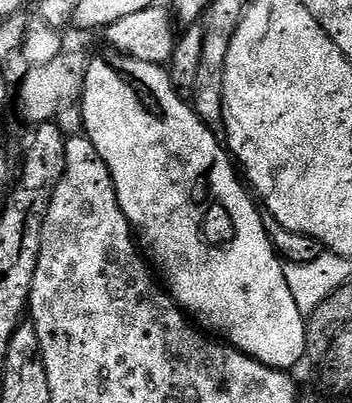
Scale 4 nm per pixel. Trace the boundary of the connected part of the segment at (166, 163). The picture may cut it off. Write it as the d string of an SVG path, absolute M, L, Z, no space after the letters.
M110 53L107 59L91 58L86 68L86 84L82 90L81 107L82 123L86 126L84 134L92 141L92 145L96 145L96 153L100 153L100 157L104 157L104 165L108 165L108 173L114 182L116 197L120 201L120 209L127 221L130 222L137 242L147 252L150 250L154 254L155 264L153 263L153 266L161 278L162 275L166 278L165 286L168 288L170 298L182 308L183 312L193 316L199 328L213 333L219 340L229 343L230 346L264 365L274 367L277 371L289 372L290 367L296 366L300 361L303 362L307 316L302 315L300 309L296 309L296 300L292 298L292 289L288 289L286 268L278 252L274 250L274 242L264 229L259 204L257 207L250 200L251 192L244 186L243 180L240 178L227 148L220 142L219 136L208 130L204 121L200 121L200 117L194 112L193 106L179 95L177 89L172 85L169 70L165 66L140 61L136 57L121 53Z

